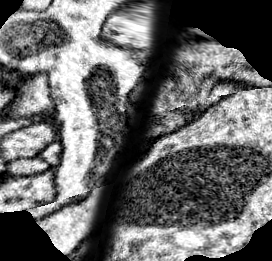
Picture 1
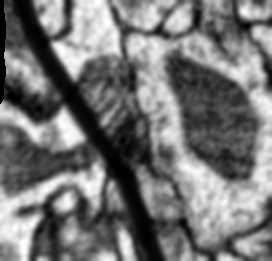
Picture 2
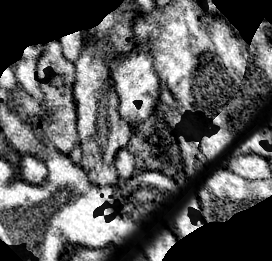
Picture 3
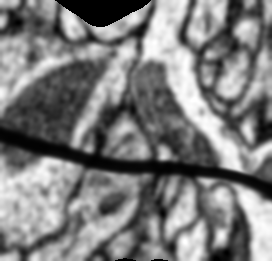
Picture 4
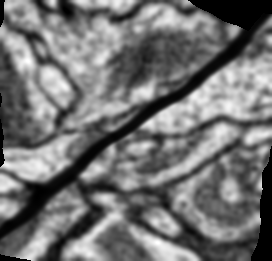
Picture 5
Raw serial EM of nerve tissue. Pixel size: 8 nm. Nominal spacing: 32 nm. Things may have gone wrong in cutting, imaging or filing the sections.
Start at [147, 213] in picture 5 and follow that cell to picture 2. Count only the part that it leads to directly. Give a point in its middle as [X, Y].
[64, 205]

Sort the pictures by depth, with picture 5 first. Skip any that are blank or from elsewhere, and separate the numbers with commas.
5, 3, 2, 4, 1

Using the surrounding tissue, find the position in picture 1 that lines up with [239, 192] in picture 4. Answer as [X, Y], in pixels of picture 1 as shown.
[98, 20]

